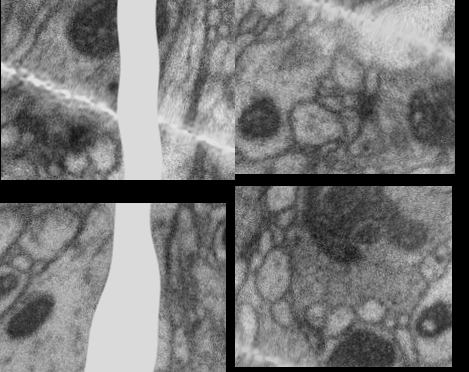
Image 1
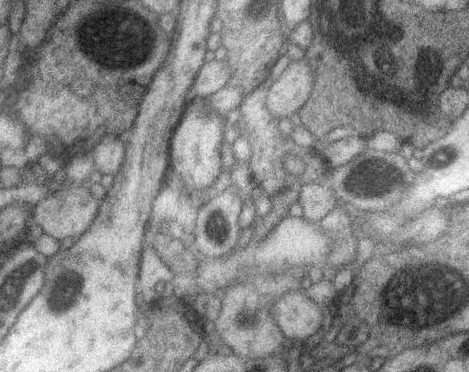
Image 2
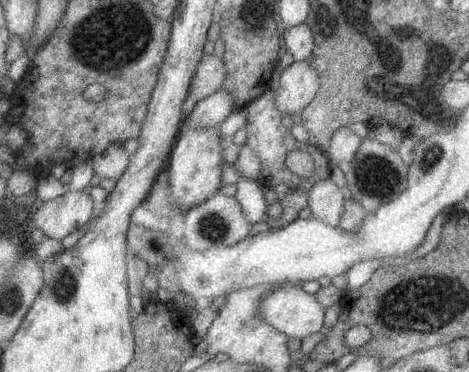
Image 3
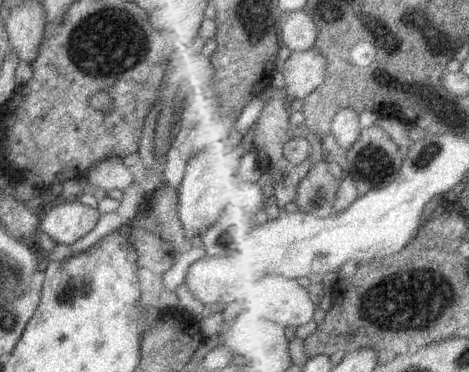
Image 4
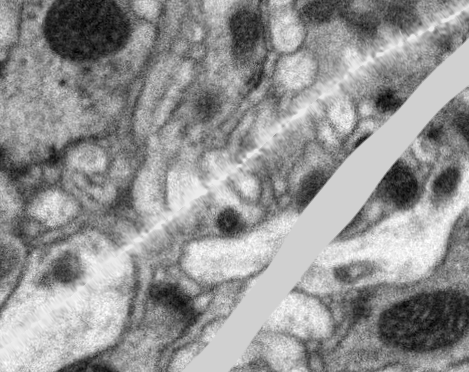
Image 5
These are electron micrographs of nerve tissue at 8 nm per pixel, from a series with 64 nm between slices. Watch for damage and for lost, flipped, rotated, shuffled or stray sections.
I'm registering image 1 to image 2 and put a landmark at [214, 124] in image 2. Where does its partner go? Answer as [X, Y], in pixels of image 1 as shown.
[228, 127]

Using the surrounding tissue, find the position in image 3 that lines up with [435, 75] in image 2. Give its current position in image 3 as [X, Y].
[442, 72]

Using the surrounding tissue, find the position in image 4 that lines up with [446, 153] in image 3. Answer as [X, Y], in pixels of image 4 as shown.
[444, 146]

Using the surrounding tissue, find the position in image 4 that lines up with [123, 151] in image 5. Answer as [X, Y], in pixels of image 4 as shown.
[145, 168]

